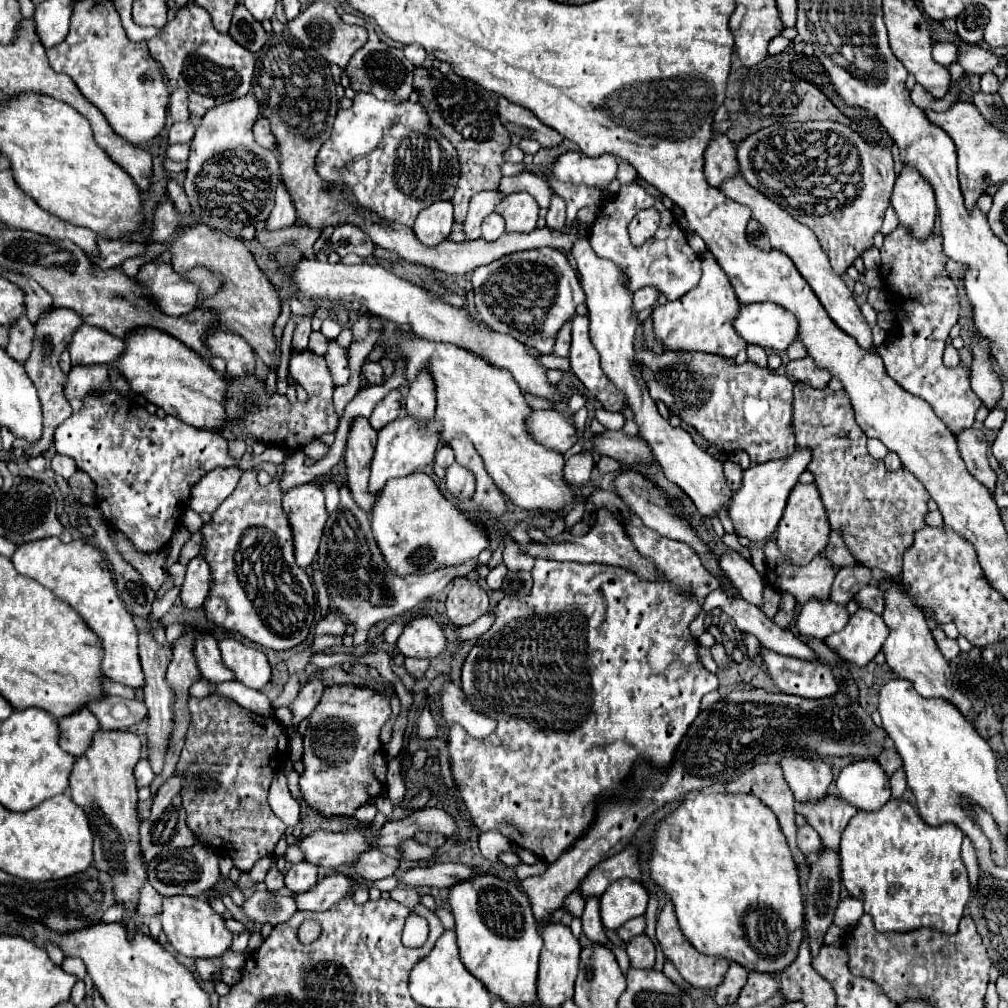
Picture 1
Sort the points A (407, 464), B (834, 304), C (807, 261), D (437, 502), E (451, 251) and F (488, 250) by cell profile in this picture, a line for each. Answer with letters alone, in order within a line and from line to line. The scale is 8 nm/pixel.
A
B C
D
E F

